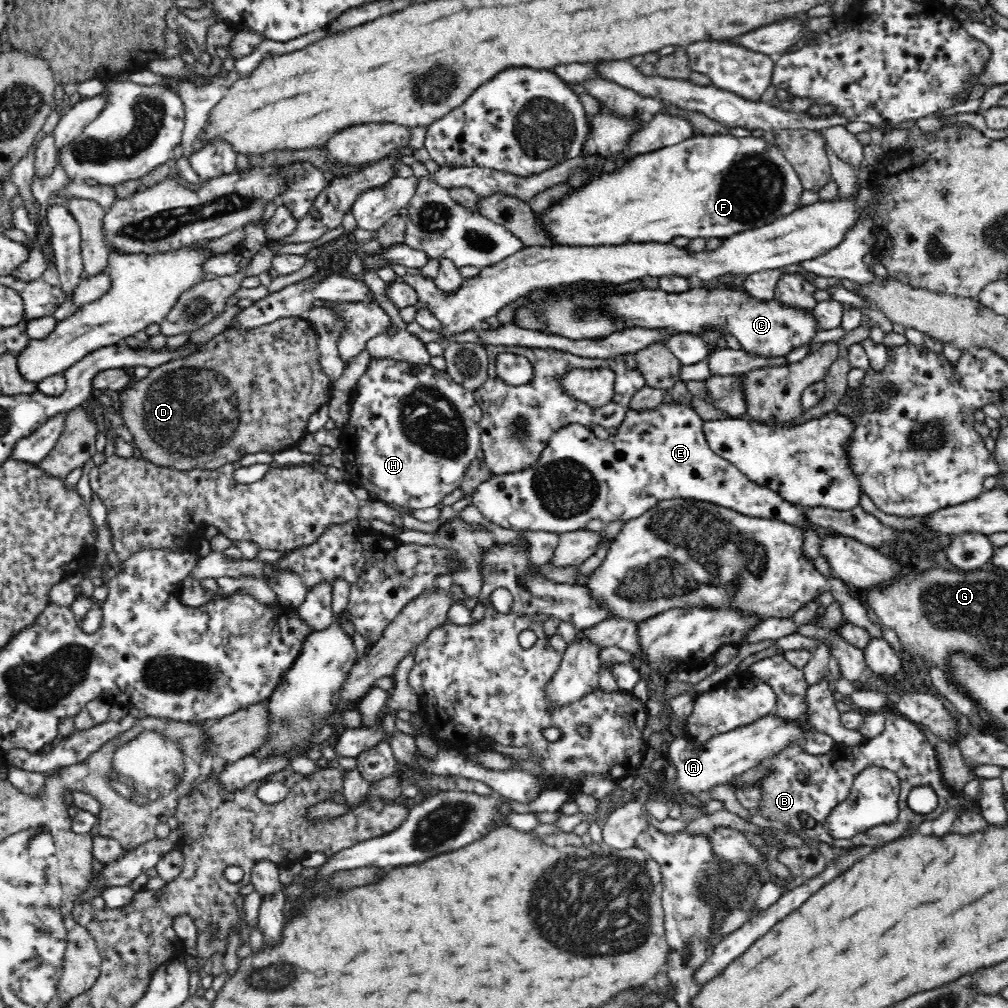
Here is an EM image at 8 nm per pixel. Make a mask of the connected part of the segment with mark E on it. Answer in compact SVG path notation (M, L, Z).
M673 401L644 409L632 402L614 436L599 439L584 426L565 427L552 436L541 460L534 467L516 474L491 475L490 480L476 488L470 501L490 522L518 532L545 530L559 535L584 529L592 519L602 520L604 525L616 520L626 522L662 500L692 498L736 509L744 515L779 520L804 532L814 530L819 536L827 534L826 530L808 519L803 507L783 500L774 490L751 482L732 462L715 454L707 442L704 426L704 420L691 406Z

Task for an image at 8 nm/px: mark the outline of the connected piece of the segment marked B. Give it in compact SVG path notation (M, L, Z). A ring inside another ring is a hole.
M890 712L886 718L884 730L877 736L868 739L868 742L862 746L837 743L828 754L822 754L818 758L804 754L802 752L804 748L806 748L804 744L794 744L794 746L786 748L782 754L776 754L774 758L767 761L770 764L770 774L764 780L754 782L758 783L760 788L764 790L762 808L756 813L767 821L788 822L790 826L796 827L796 830L805 831L806 835L822 843L828 843L842 849L870 846L874 850L903 838L902 836L906 837L908 832L918 832L920 830L918 824L928 822L928 820L932 822L942 816L946 810L958 810L959 814L960 811L964 810L979 811L980 809L980 796L972 797L962 790L954 791L944 781L934 745L925 737L920 727L901 715ZM870 767L890 770L899 778L899 787L902 790L899 793L898 818L892 824L870 828L862 834L856 834L854 838L835 839L824 828L824 821L838 804L846 800L856 776ZM798 772L806 772L810 776L812 784L808 788L796 782ZM922 785L932 787L938 795L938 808L932 814L916 814L907 805L907 794L912 788Z

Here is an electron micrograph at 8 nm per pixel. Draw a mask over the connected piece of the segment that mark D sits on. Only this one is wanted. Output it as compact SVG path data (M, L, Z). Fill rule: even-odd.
M278 317L274 322L256 327L230 327L212 337L205 345L192 351L186 357L176 357L159 364L150 370L148 375L139 382L132 382L124 391L121 391L117 408L125 421L133 439L138 444L146 461L157 466L171 467L179 471L188 470L216 470L222 466L240 461L248 454L266 453L274 455L286 449L296 448L300 440L306 436L310 416L316 414L324 404L330 400L333 380L326 375L320 363L320 337L308 317Z

